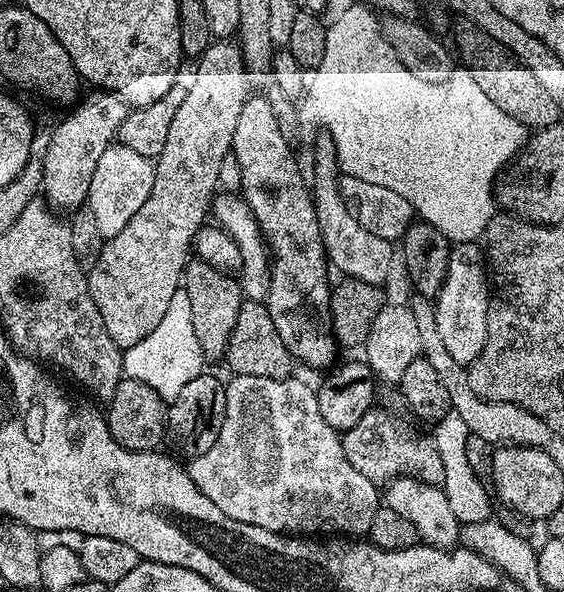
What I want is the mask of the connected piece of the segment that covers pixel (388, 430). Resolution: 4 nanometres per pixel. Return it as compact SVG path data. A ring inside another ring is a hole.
M369 410L353 428L340 435L340 440L347 460L372 482L385 484L398 476L412 476L421 479L426 486L442 485L443 461L432 441L408 434L385 410Z

